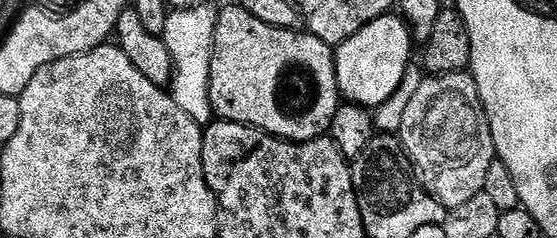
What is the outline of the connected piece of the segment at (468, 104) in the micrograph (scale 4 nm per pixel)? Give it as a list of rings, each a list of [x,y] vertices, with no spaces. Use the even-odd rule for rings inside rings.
[[[470,71],[444,76],[428,75],[421,90],[417,90],[417,94],[409,101],[397,135],[423,188],[433,199],[441,201],[444,208],[450,210],[465,206],[469,198],[477,198],[477,194],[483,192],[489,166],[493,166],[497,157],[493,134],[489,130],[489,118],[483,109],[477,82],[471,77]]]

